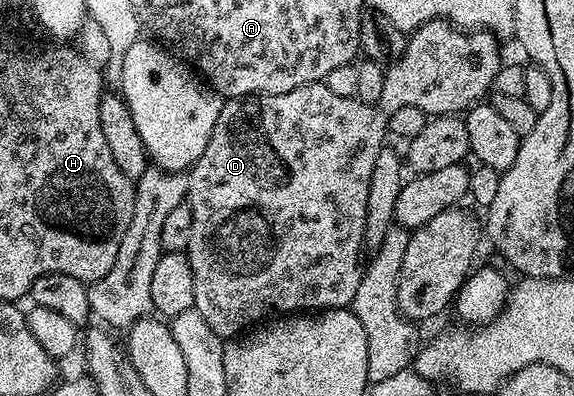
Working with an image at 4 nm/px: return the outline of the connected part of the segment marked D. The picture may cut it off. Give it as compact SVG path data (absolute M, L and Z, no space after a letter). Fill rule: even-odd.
M438 19L413 30L401 59L392 62L384 70L384 73L389 76L389 85L381 85L374 105L358 101L356 97L335 95L331 87L327 87L320 81L303 87L295 87L295 91L287 91L283 95L254 95L224 102L219 119L216 120L214 130L211 131L210 139L207 141L207 147L187 173L189 177L187 204L191 207L191 243L187 256L191 263L191 275L195 275L193 308L199 311L199 315L203 315L203 319L207 319L207 323L211 323L211 331L218 333L223 339L233 339L244 334L250 327L266 319L276 318L278 315L343 309L351 305L359 288L363 270L361 253L363 254L365 243L367 195L371 191L371 171L375 171L375 159L386 144L385 137L387 138L391 116L402 107L419 107L429 117L457 115L472 108L484 98L482 96L486 92L487 95L493 89L495 75L502 67L503 58L497 44L499 44L498 38L484 29L466 31L458 29L456 25L450 25L448 21Z

